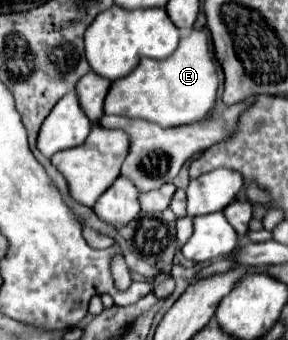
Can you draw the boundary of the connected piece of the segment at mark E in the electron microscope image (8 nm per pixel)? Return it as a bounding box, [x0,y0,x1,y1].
[105,29,219,127]

